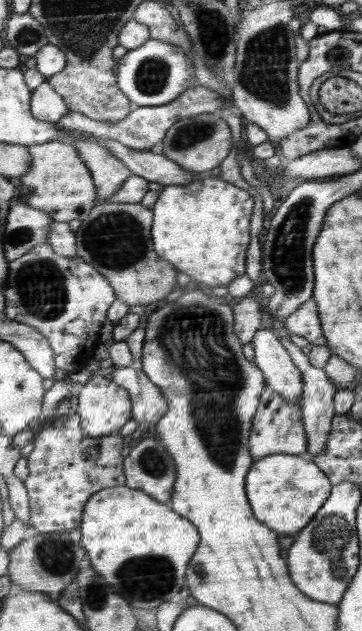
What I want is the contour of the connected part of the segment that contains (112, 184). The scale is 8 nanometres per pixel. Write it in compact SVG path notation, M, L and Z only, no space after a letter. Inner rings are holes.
M77 140L73 144L77 146L79 157L93 174L98 202L109 203L109 197L113 197L129 179L131 170L106 150L105 146L100 146L99 142Z

